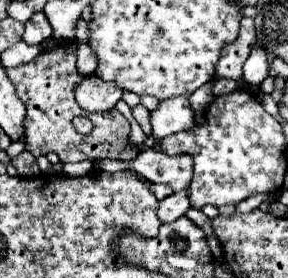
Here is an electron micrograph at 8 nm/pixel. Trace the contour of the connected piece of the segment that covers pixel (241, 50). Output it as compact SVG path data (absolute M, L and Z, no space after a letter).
M243 17L240 23L239 34L235 42L223 46L223 54L215 68L215 78L243 78L243 64L249 58L249 52L255 44L255 26L253 19Z

